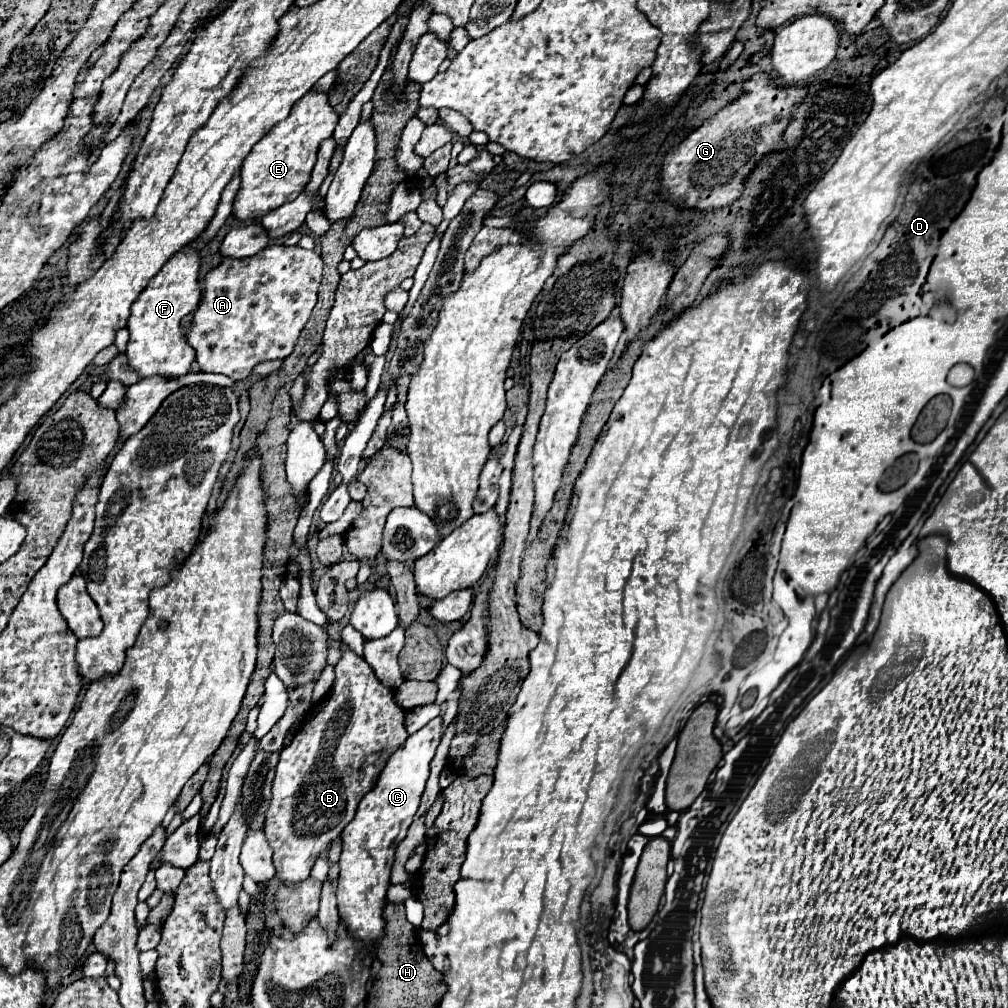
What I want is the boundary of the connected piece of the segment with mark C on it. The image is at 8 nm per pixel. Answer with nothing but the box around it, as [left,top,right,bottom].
[338,716,442,948]

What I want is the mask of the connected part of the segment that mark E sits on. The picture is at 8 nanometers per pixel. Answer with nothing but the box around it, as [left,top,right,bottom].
[232,92,338,220]

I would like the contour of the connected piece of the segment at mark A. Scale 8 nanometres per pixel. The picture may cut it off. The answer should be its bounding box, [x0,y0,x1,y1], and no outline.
[186,244,322,380]

